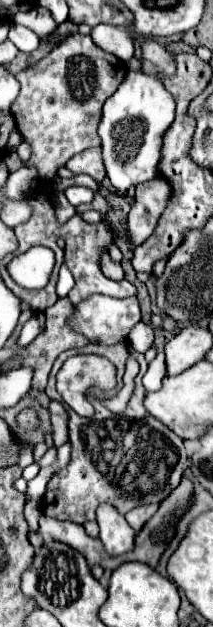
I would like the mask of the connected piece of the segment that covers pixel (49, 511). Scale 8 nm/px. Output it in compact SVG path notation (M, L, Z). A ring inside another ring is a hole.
M128 342L112 346L112 348L88 344L88 346L82 346L78 350L68 350L60 354L53 365L50 376L48 376L48 386L46 386L48 398L58 400L58 392L54 386L56 384L56 372L60 370L69 357L80 354L80 352L104 356L116 366L116 370L124 370L126 358L132 356L140 364L140 374L136 378L134 398L130 400L130 404L122 416L112 414L102 402L96 402L96 414L92 416L92 420L78 416L72 408L66 406L68 432L70 432L70 442L72 442L72 458L70 458L70 466L66 466L66 470L62 470L62 474L54 474L54 478L50 478L46 494L42 498L42 514L48 518L70 520L76 524L84 524L88 520L94 520L94 512L100 504L112 504L120 514L126 514L128 510L132 510L136 506L162 502L180 484L180 478L186 470L186 460L188 460L182 438L178 438L174 432L170 432L162 424L154 426L154 430L162 436L162 442L158 442L150 450L150 452L156 452L156 460L144 462L144 460L134 458L136 442L132 442L132 428L138 428L138 424L146 416L150 416L142 404L146 390L140 384L140 378L146 374L148 364L144 360L144 354L138 354L134 348L130 348Z

